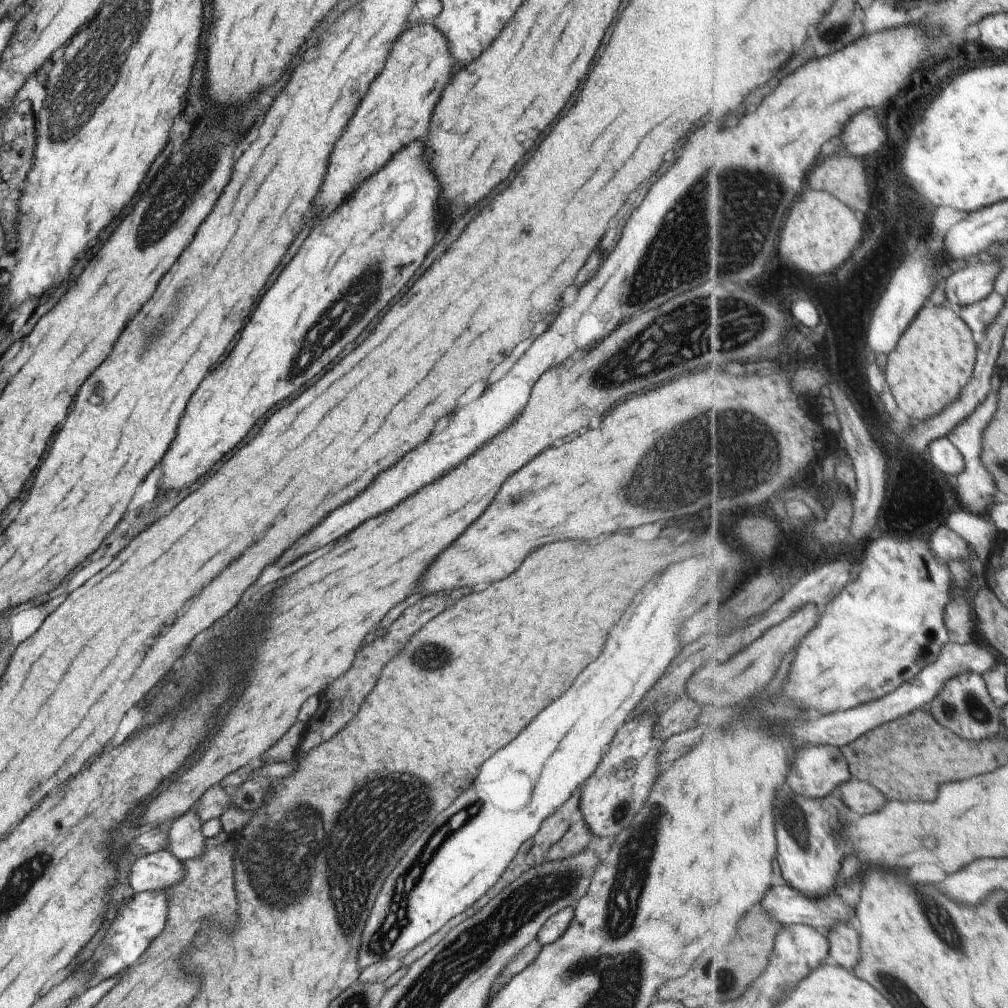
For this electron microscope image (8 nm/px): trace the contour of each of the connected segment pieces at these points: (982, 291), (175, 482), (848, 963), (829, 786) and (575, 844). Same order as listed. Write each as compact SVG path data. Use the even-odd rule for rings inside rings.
M983 254L977 260L956 268L944 283L946 303L958 309L987 298L993 292L1002 264L1000 259Z
M413 142L399 150L391 162L387 162L379 172L365 180L357 192L343 200L339 204L341 210L337 206L337 210L311 228L299 252L287 262L275 282L259 298L253 314L239 332L237 342L223 358L223 376L221 364L215 366L189 398L189 404L179 418L175 438L161 458L161 478L157 482L159 494L179 492L199 480L199 476L203 476L217 460L241 442L257 420L331 364L331 360L363 332L373 316L389 304L389 300L419 268L425 252L435 240L439 228L437 194L437 182L423 160L423 146L421 142ZM301 362L305 362L303 368L299 368Z
M851 922L837 923L826 935L830 951L825 963L839 965L853 971L860 959L860 936L855 932L853 924Z
M833 745L823 746L807 746L797 748L794 758L795 764L791 766L791 774L789 774L789 786L793 788L795 794L801 795L806 799L822 799L831 794L836 794L839 788L843 788L851 781L851 772L849 772L849 764L847 758L843 756L843 752Z
M577 814L563 836L560 836L560 839L551 845L547 851L545 862L560 861L580 853L588 848L592 837L585 821L580 817L580 814Z

